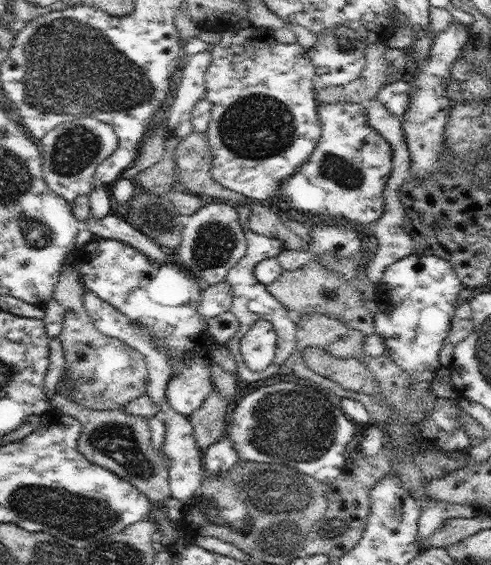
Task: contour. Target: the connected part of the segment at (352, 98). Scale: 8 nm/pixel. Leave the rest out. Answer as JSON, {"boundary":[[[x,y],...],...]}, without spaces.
{"boundary":[[[367,43],[366,64],[360,77],[345,85],[316,90],[318,100],[324,103],[366,104],[376,98],[377,93],[387,85],[390,62],[385,58],[386,49],[385,43]]]}

